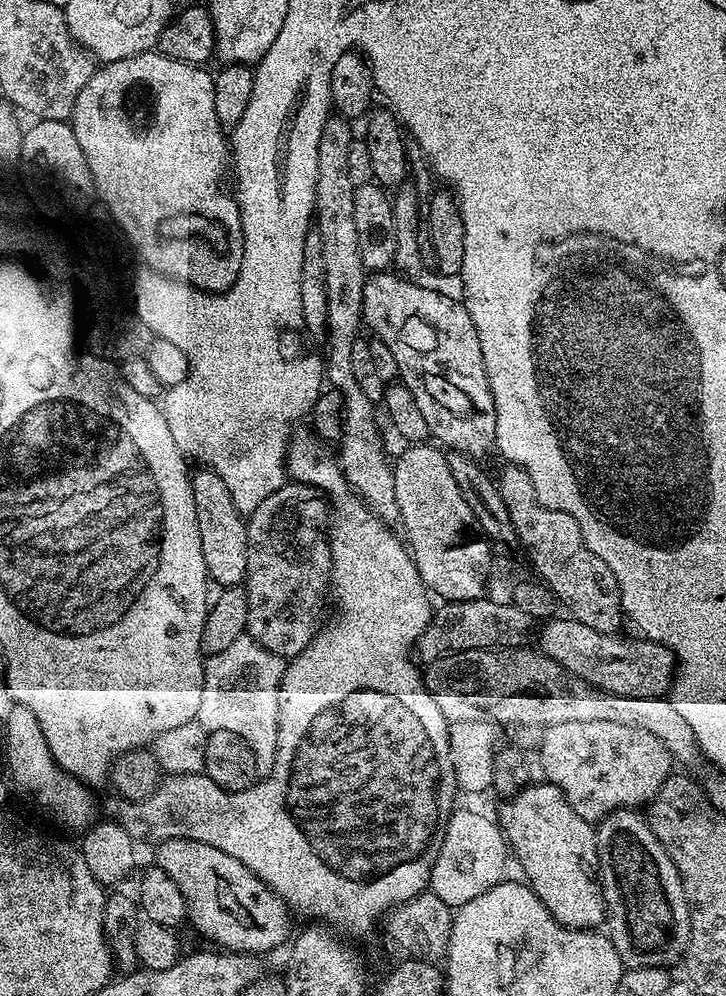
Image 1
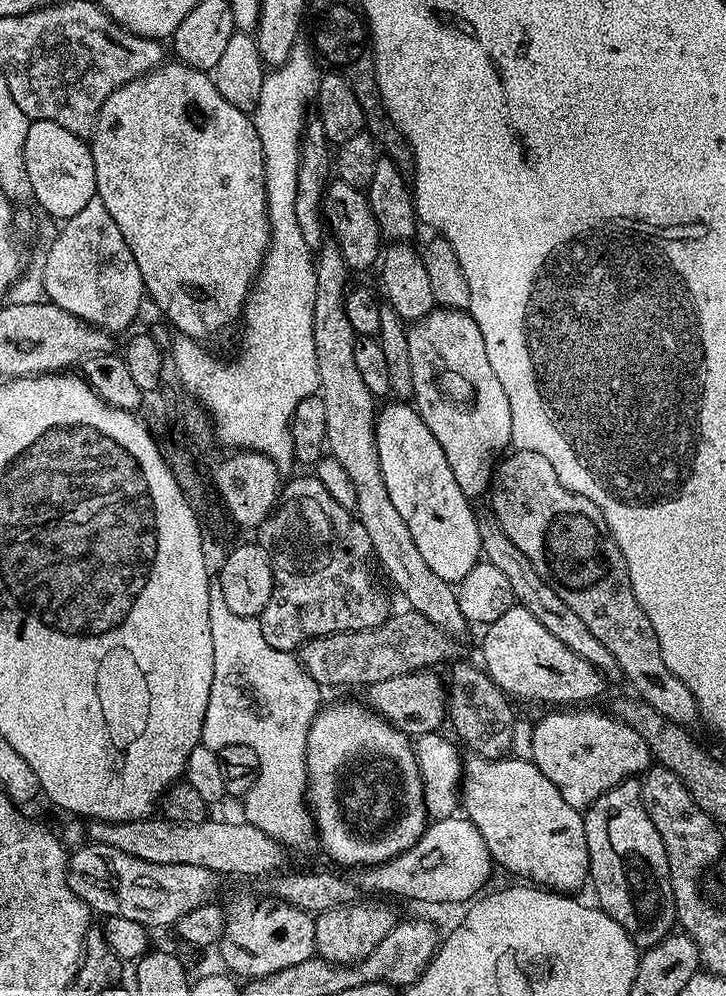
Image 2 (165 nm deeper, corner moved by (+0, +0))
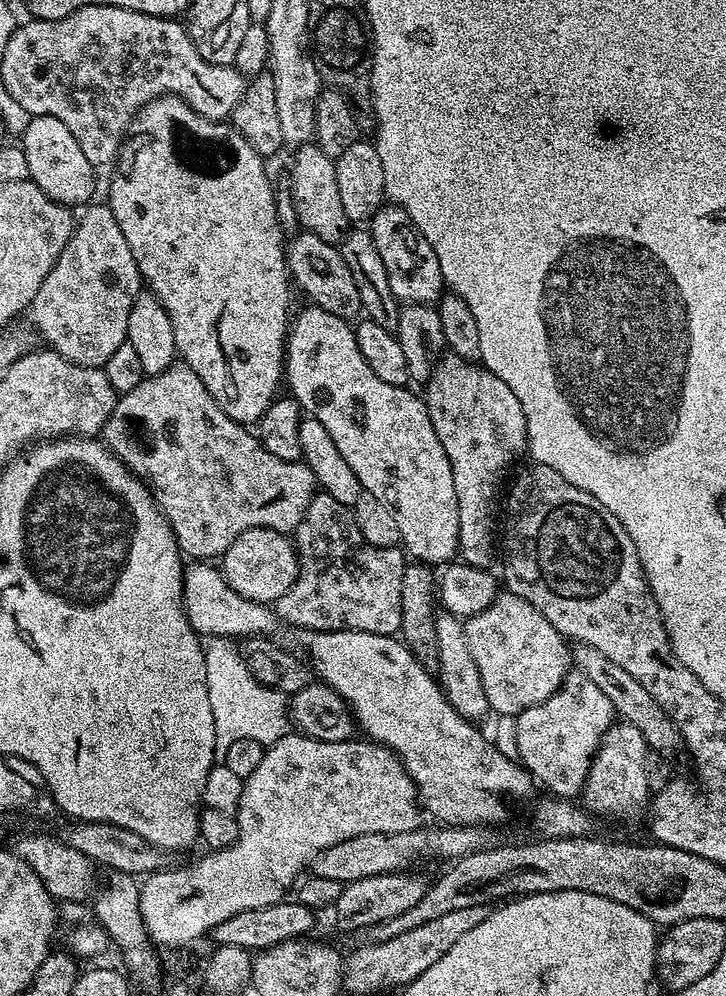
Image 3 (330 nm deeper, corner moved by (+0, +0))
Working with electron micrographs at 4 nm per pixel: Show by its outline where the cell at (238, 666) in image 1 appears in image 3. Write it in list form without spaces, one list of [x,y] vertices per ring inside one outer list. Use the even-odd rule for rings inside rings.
[[[215,636],[205,643],[207,694],[210,697],[211,714],[214,717],[215,760],[223,763],[226,751],[231,743],[241,738],[251,738],[259,744],[271,746],[286,736],[291,729],[290,704],[285,693],[276,688],[266,687],[250,671],[245,655],[236,648],[231,637]]]

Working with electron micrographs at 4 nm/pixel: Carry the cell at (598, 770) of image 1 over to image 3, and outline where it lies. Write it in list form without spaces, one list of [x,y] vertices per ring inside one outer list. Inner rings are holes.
[[[569,670],[554,695],[516,717],[519,763],[537,785],[545,784],[553,797],[579,797],[602,738],[616,719],[610,698],[606,698],[586,674]]]

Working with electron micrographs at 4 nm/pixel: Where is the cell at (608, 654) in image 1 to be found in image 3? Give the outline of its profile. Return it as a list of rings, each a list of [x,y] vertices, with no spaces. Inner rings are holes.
[[[504,590],[499,593],[492,605],[487,606],[481,613],[474,614],[464,620],[466,642],[470,642],[470,654],[474,654],[474,662],[478,665],[478,674],[482,674],[482,690],[486,690],[489,709],[497,717],[514,716],[530,710],[538,702],[550,698],[562,686],[566,674],[570,670],[570,644],[560,631],[530,602],[518,598],[514,593]]]

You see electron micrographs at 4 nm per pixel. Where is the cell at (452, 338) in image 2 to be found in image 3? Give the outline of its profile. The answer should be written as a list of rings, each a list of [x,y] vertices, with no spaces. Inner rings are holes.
[[[445,354],[436,361],[436,367],[432,370],[432,376],[426,381],[428,388],[428,396],[426,395],[426,403],[428,413],[430,414],[430,422],[434,426],[434,434],[438,434],[438,442],[442,442],[442,450],[446,450],[446,458],[450,458],[450,470],[454,470],[454,494],[458,498],[458,532],[460,550],[459,559],[463,563],[472,567],[485,568],[489,567],[492,560],[492,547],[498,544],[498,516],[492,513],[492,503],[496,500],[496,495],[500,492],[500,483],[504,480],[504,471],[519,458],[525,455],[528,446],[528,435],[526,434],[526,414],[522,414],[522,402],[518,402],[518,398],[514,398],[514,394],[510,390],[510,386],[506,386],[506,382],[502,382],[502,378],[498,378],[494,373],[488,371],[487,368],[476,362],[469,362],[458,358],[451,354]]]

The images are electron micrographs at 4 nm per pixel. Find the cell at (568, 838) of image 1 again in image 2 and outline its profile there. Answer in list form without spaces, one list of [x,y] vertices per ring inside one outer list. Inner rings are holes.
[[[475,754],[469,757],[462,768],[462,812],[478,828],[492,860],[499,867],[501,864],[506,871],[520,876],[516,878],[527,878],[533,885],[553,892],[572,894],[577,891],[575,888],[586,884],[590,873],[581,809],[570,806],[570,802],[558,794],[558,786],[554,786],[554,782],[550,782],[550,778],[546,778],[531,760],[487,760]]]

